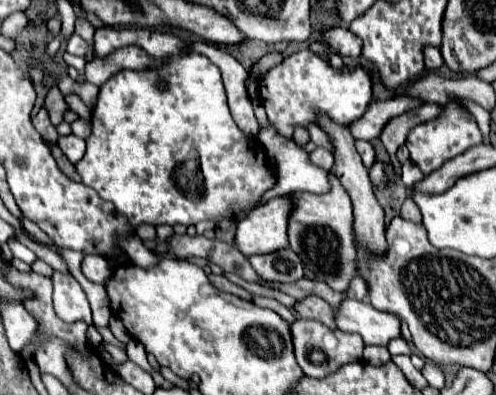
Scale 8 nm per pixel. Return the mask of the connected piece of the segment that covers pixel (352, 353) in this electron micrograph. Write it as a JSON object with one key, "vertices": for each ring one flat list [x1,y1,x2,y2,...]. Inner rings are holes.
{"vertices":[[297,319,291,323,291,335,293,335,293,347,295,347,295,359,303,373,307,377,321,379,329,373,335,373,341,365,353,363,361,359,363,353,363,341,355,333,343,333,339,329,329,329,323,323,309,321,309,319]]}

